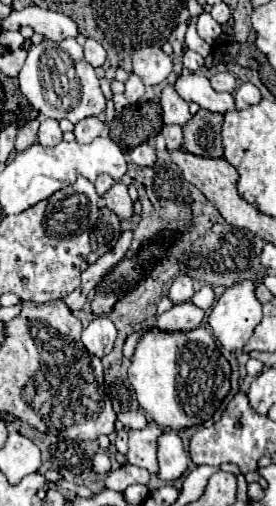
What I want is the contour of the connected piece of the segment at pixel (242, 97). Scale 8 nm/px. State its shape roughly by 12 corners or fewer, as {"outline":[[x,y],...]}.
{"outline":[[242,84],[232,94],[236,110],[260,102],[254,84]]}

